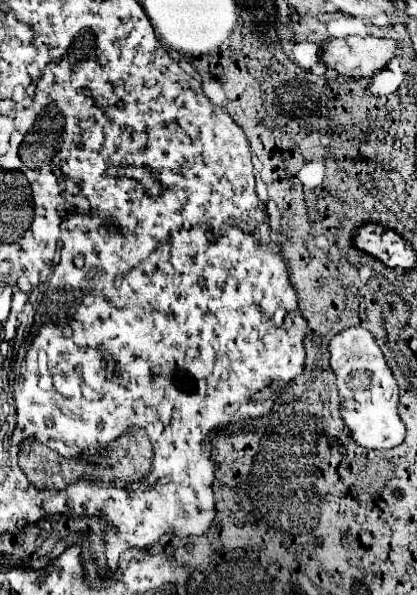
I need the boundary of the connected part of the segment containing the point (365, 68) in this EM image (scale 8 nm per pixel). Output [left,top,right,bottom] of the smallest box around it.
[322,37,398,77]

